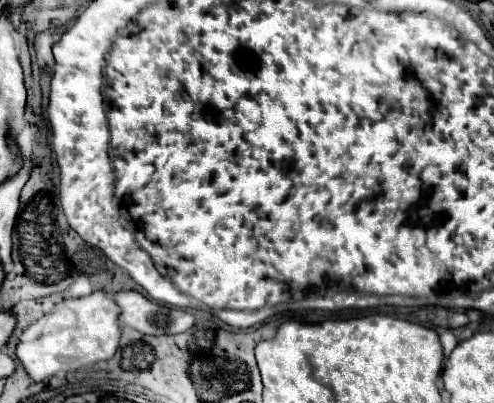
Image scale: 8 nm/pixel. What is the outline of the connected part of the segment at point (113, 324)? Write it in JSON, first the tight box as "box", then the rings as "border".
{"box":[16,291,120,381],"border":[[[94,291],[86,297],[62,299],[54,309],[32,323],[20,337],[16,357],[34,381],[44,381],[52,375],[66,375],[98,361],[114,357],[120,345],[120,307],[106,291]]]}

